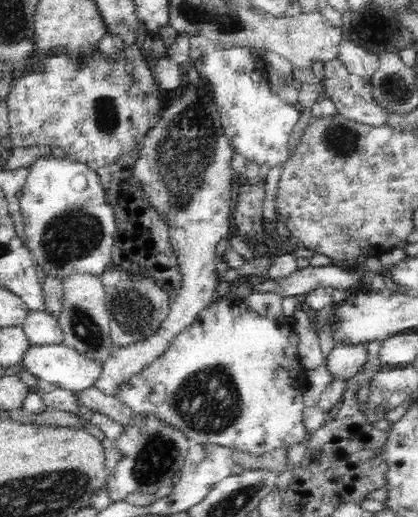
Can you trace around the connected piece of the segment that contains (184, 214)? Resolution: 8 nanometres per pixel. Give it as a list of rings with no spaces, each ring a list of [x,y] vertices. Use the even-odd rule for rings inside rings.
[[[188,84],[178,100],[171,102],[166,110],[158,114],[158,118],[144,135],[144,146],[136,158],[134,175],[143,184],[150,203],[158,209],[162,217],[168,219],[170,225],[170,243],[176,251],[180,272],[182,273],[181,287],[176,290],[177,295],[171,303],[166,318],[161,322],[160,328],[155,334],[146,339],[134,342],[114,350],[106,357],[102,374],[96,382],[100,391],[113,396],[115,388],[124,380],[129,379],[139,370],[147,367],[158,355],[161,355],[178,334],[187,330],[198,313],[208,306],[215,298],[218,286],[218,273],[216,273],[216,244],[224,238],[228,238],[232,231],[231,206],[235,199],[235,174],[231,166],[234,148],[225,137],[220,125],[217,106],[213,103],[212,95],[208,93],[206,86]]]

